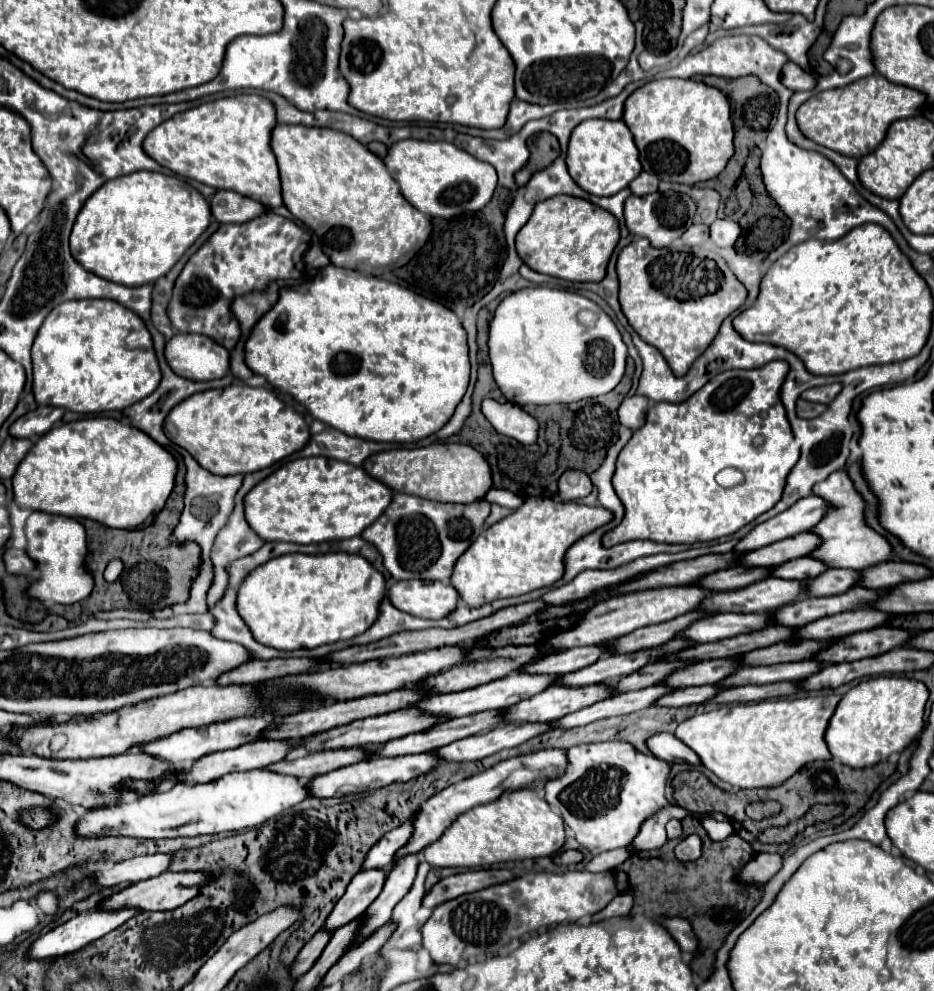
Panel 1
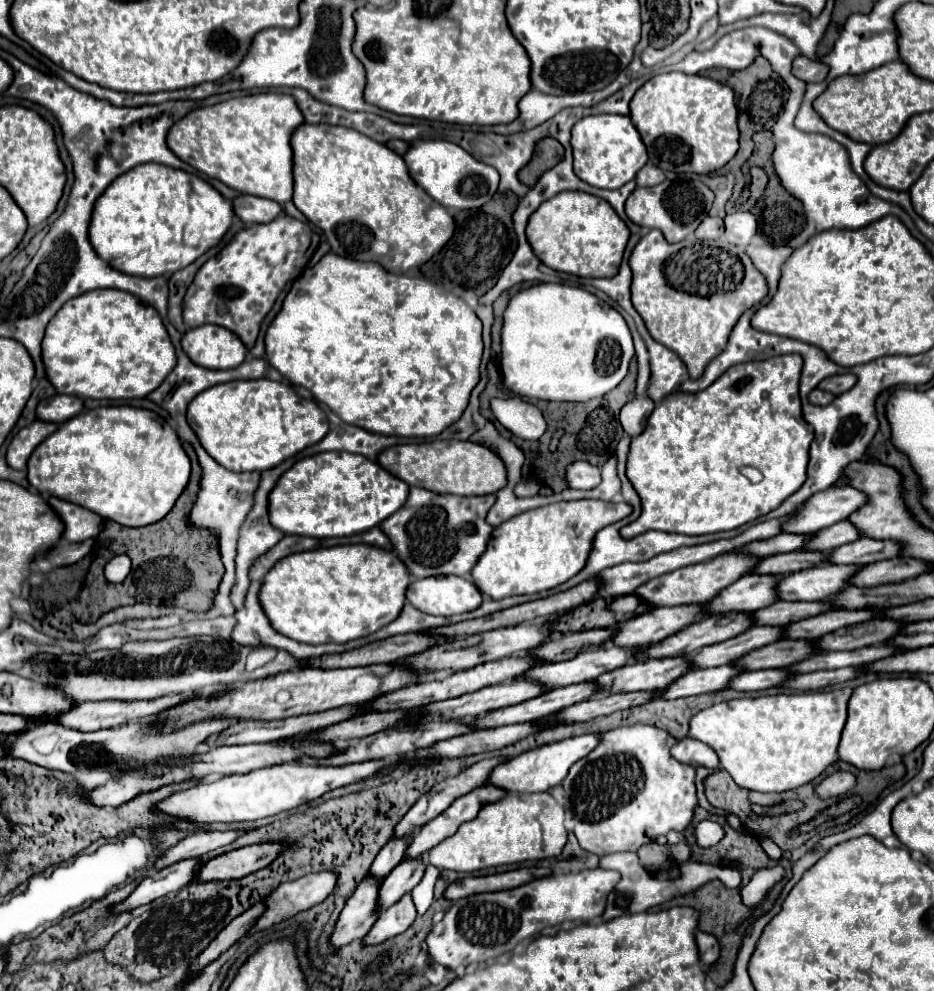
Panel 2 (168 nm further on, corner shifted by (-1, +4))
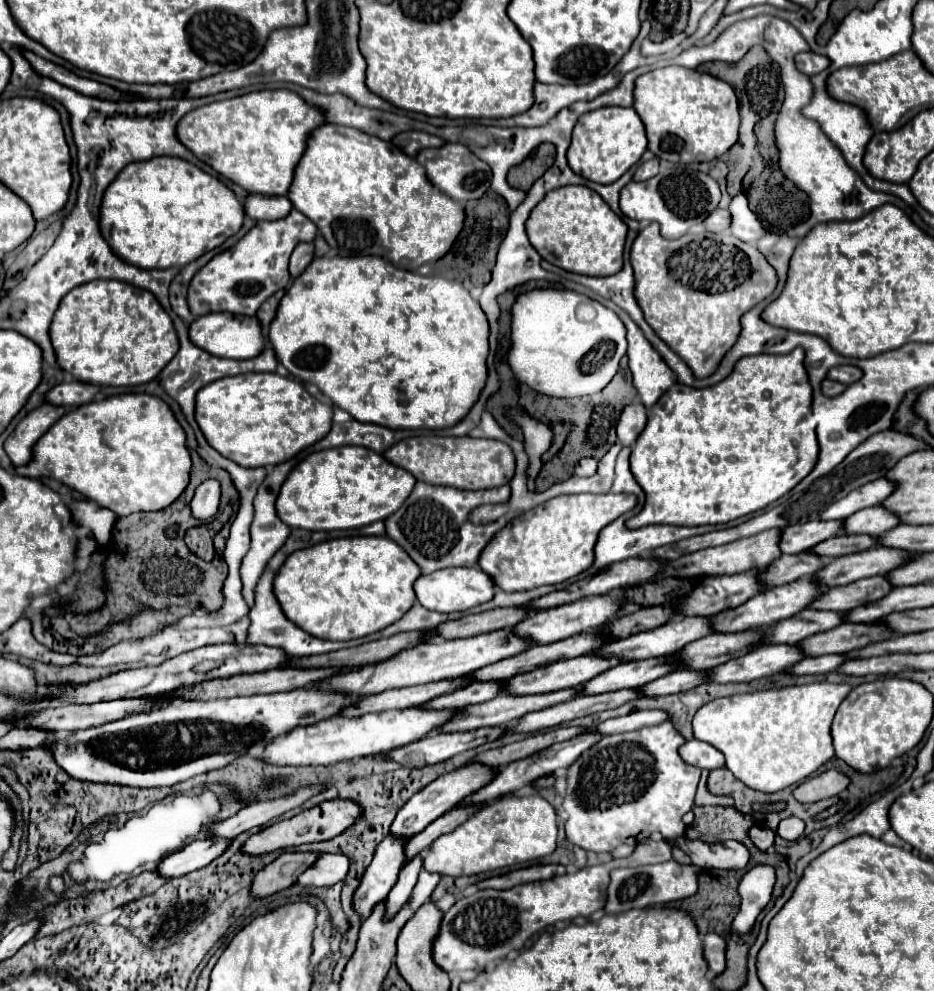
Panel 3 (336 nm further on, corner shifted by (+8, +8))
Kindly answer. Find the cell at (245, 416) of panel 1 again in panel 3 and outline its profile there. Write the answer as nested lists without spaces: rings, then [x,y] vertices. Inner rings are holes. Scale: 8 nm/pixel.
[[[245,373],[235,377],[223,377],[215,383],[203,387],[197,395],[195,419],[207,437],[207,441],[217,449],[223,457],[235,461],[243,467],[273,467],[291,457],[299,451],[311,447],[315,441],[323,439],[327,431],[331,431],[333,423],[333,409],[321,401],[317,401],[303,383],[281,377],[277,373]]]

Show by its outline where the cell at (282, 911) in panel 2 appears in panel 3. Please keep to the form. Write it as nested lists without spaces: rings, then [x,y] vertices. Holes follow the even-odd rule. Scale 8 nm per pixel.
[[[323,853],[319,861],[309,867],[305,873],[299,875],[299,885],[311,885],[311,887],[329,887],[337,881],[343,881],[347,877],[351,859],[343,853]]]

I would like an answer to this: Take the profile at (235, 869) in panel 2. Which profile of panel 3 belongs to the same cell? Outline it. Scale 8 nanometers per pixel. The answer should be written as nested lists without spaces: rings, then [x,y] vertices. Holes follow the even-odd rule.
[[[351,799],[323,801],[311,809],[301,811],[299,815],[295,815],[291,819],[277,821],[275,825],[253,835],[243,845],[243,851],[251,853],[251,855],[263,855],[263,853],[269,853],[275,849],[285,849],[285,847],[295,847],[295,845],[303,845],[303,843],[315,843],[315,841],[327,841],[327,839],[341,835],[341,831],[345,831],[347,827],[351,827],[359,819],[361,813],[363,813],[363,807],[359,807],[359,803],[355,803]]]

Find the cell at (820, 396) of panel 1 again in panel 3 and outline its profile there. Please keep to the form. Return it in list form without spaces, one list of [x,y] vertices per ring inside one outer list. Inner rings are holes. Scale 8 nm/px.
[[[839,365],[839,367],[833,367],[829,371],[829,379],[833,381],[839,381],[839,383],[845,383],[845,385],[851,385],[855,381],[861,379],[861,369],[855,367],[855,365]]]

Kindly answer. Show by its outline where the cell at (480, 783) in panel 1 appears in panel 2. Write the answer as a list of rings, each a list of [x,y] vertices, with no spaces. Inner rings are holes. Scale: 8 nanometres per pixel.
[[[580,735],[564,741],[556,741],[550,745],[536,747],[532,751],[524,751],[506,763],[500,763],[492,769],[484,785],[494,785],[506,793],[536,793],[546,791],[552,785],[558,785],[568,775],[568,769],[582,757],[586,757],[598,745],[598,735]]]

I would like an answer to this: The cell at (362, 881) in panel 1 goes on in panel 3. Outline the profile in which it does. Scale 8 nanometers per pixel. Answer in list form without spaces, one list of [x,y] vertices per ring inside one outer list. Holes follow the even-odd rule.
[[[459,767],[455,771],[451,771],[449,775],[441,775],[435,781],[431,781],[427,787],[423,787],[421,791],[417,791],[407,803],[405,807],[399,809],[393,825],[391,825],[391,833],[393,835],[417,835],[419,831],[423,831],[431,821],[435,821],[437,817],[441,817],[443,813],[451,811],[455,807],[455,803],[459,803],[459,799],[465,799],[467,795],[471,795],[471,791],[477,791],[479,787],[485,787],[485,783],[489,783],[491,779],[495,779],[499,771],[487,771],[487,767]]]

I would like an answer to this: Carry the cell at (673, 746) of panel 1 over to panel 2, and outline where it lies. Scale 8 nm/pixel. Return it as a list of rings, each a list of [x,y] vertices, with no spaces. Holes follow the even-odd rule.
[[[692,737],[678,739],[676,745],[672,747],[672,757],[686,765],[692,765],[692,767],[696,767],[696,765],[710,767],[710,769],[720,767],[718,755],[708,745],[704,745],[702,741],[696,741]]]

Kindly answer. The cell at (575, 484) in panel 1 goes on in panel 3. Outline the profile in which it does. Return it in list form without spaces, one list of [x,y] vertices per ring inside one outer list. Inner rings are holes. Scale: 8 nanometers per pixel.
[[[587,457],[587,459],[581,459],[579,465],[575,467],[575,475],[579,477],[589,477],[589,475],[595,475],[597,471],[597,461],[593,457]]]

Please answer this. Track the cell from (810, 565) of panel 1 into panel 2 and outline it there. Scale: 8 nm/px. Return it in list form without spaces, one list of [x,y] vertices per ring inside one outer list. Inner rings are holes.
[[[858,539],[852,545],[838,547],[836,551],[828,553],[826,563],[840,563],[840,565],[866,565],[872,561],[898,557],[898,547],[894,543],[882,543],[874,539]]]

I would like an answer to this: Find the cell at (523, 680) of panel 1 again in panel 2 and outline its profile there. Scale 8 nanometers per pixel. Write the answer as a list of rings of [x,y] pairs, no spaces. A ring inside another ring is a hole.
[[[606,645],[594,651],[582,651],[574,659],[560,661],[560,663],[546,663],[536,665],[532,671],[520,675],[520,679],[530,679],[536,683],[544,683],[548,689],[566,687],[572,683],[582,683],[588,679],[596,679],[598,675],[622,667],[626,663],[634,663],[634,653],[638,649],[626,647],[612,647]]]

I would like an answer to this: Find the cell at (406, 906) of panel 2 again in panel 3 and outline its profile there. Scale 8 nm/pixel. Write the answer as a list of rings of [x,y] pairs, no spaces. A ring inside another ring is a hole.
[[[421,853],[411,861],[411,863],[407,863],[403,869],[401,869],[401,875],[399,875],[399,879],[397,879],[397,883],[395,883],[395,887],[391,889],[391,893],[387,895],[387,915],[391,917],[391,913],[397,913],[401,907],[403,907],[403,903],[407,903],[407,897],[411,895],[411,891],[413,891],[413,887],[415,887],[415,883],[417,883],[417,877],[419,877],[419,871],[421,871],[421,865],[423,865],[423,861],[421,861],[423,857],[421,857]]]

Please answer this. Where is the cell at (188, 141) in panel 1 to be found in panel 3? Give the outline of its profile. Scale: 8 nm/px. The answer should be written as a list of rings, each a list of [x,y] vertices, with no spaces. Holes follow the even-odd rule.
[[[263,89],[191,111],[179,121],[177,137],[203,163],[249,193],[287,195],[309,135],[325,123],[323,109],[307,103],[293,91]]]

